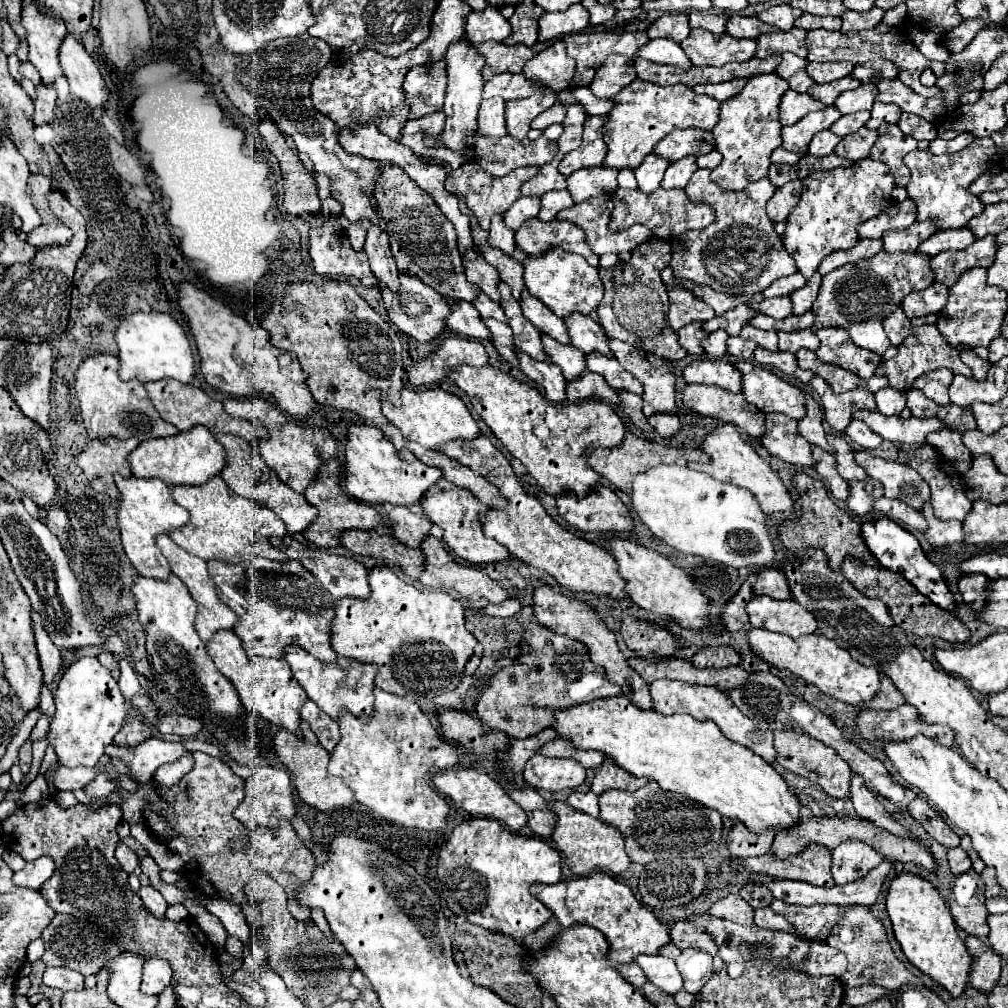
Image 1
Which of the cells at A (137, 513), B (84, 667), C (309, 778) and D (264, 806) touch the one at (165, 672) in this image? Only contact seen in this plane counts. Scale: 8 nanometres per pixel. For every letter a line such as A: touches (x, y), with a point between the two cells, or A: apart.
A: touches (154, 577)
B: apart
C: apart
D: apart

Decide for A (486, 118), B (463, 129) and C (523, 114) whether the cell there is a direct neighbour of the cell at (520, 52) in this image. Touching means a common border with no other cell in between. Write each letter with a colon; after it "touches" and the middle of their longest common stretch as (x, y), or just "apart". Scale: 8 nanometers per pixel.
A: apart
B: touches (484, 63)
C: apart

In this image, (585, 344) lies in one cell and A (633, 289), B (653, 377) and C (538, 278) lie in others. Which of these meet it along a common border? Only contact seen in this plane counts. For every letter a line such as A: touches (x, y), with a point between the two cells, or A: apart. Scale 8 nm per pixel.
A: touches (603, 330)
B: touches (609, 348)
C: touches (575, 312)

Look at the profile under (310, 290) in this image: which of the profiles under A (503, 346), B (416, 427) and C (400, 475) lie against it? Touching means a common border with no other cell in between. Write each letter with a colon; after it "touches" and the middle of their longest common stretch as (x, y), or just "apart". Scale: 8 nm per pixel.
A: apart
B: touches (397, 427)
C: touches (403, 448)

